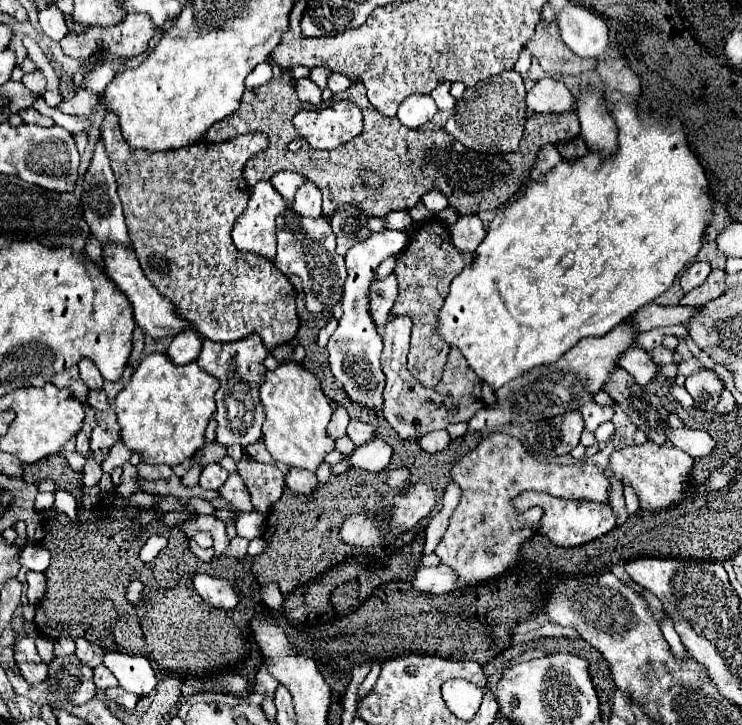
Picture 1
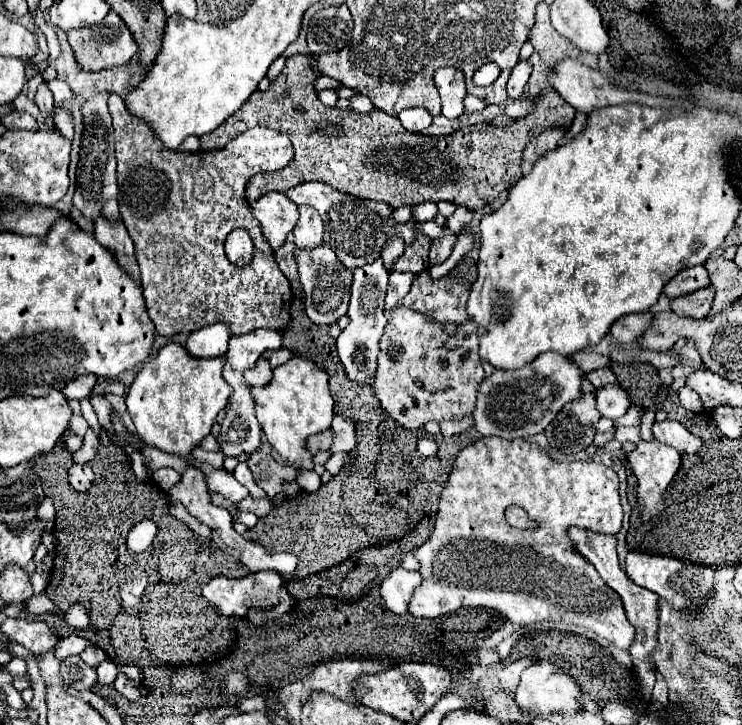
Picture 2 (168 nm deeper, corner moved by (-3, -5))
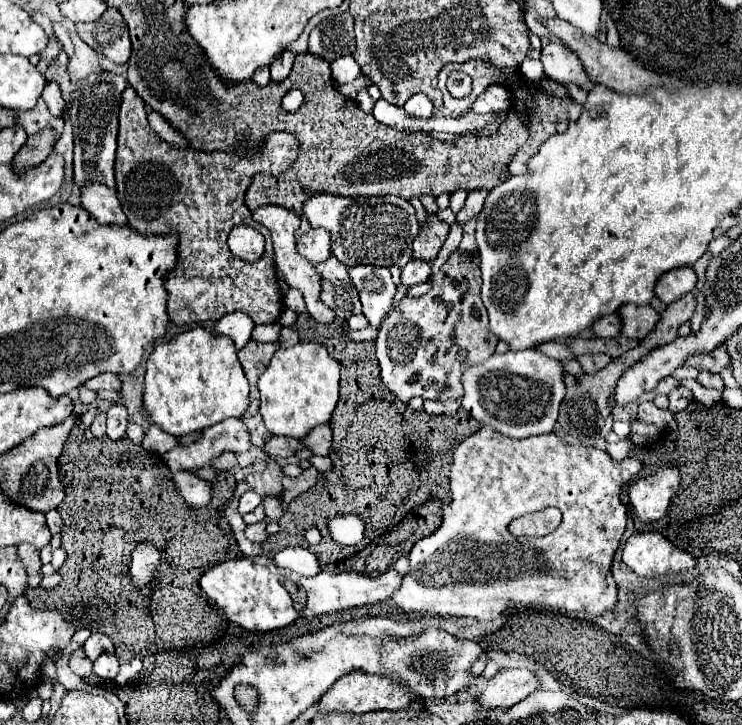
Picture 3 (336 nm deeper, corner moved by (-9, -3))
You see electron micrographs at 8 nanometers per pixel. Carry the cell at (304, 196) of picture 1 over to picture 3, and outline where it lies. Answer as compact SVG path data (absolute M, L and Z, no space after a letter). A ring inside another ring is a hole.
M314 227L306 235L300 237L300 241L296 243L296 249L312 265L316 265L316 263L328 259L328 255L330 255L330 235L324 229Z

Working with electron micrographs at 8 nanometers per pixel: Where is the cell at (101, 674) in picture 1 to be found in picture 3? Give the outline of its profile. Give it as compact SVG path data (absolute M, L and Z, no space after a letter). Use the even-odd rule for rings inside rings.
M102 655L94 661L94 673L102 679L114 679L118 675L118 667L116 655Z

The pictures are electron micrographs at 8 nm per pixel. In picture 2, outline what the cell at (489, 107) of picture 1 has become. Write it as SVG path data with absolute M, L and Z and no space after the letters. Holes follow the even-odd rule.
M520 61L512 75L510 75L510 81L508 81L508 97L510 99L518 99L522 93L524 93L524 87L528 83L528 77L532 73L532 65L528 61Z

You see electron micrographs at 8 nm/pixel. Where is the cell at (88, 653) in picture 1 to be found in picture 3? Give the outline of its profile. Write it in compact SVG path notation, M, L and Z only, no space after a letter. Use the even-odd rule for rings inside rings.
M92 633L84 643L84 651L92 661L96 661L104 653L114 653L114 643L104 633Z

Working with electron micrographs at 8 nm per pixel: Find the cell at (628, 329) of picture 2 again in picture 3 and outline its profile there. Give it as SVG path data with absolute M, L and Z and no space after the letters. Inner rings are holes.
M608 315L608 317L602 317L600 321L596 321L592 331L596 333L596 337L612 339L612 337L618 337L622 333L622 321L618 315Z

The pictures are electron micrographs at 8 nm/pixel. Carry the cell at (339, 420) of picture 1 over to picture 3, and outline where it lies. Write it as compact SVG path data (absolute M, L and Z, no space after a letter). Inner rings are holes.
M270 437L266 441L266 453L272 457L292 457L294 453L302 451L306 445L302 439L288 439L288 437Z

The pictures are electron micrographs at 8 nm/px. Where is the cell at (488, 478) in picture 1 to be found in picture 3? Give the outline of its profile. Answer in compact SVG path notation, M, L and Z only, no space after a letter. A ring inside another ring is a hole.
M482 427L454 451L450 471L452 503L442 511L442 525L436 533L414 543L408 555L410 573L394 593L394 605L406 613L422 611L430 615L476 617L484 621L500 619L504 611L516 605L568 615L578 613L578 609L596 617L612 613L618 605L618 589L610 573L612 557L626 531L626 507L620 499L620 489L624 481L630 481L640 469L642 463L638 459L612 461L610 455L600 449L566 445L554 433L510 439L492 427ZM546 507L558 507L562 511L562 523L554 533L526 539L514 537L508 531L510 519Z

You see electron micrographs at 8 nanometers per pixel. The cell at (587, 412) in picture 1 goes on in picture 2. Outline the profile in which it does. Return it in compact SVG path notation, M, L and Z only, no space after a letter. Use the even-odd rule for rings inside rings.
M606 385L606 387L600 387L598 389L598 411L602 417L608 417L608 419L618 419L622 417L628 407L632 405L632 399L630 399L630 393L626 389L622 389L620 385Z

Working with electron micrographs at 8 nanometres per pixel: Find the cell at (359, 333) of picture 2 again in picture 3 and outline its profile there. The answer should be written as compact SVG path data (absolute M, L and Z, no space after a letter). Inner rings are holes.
M356 265L348 273L360 293L364 317L368 319L372 329L378 329L384 317L388 317L396 293L396 285L390 277L390 271L386 267Z

